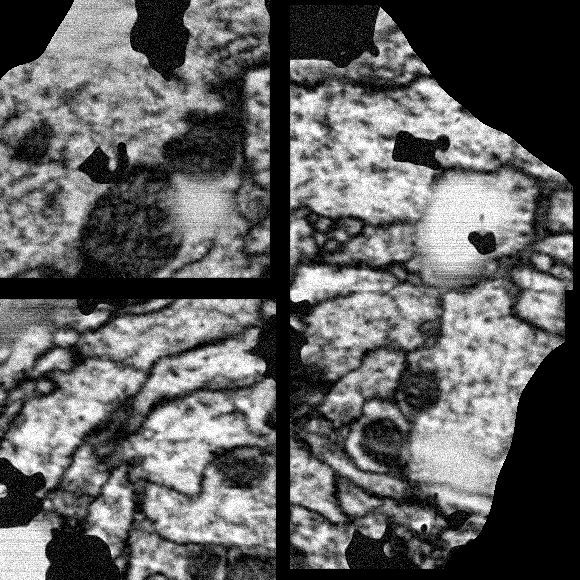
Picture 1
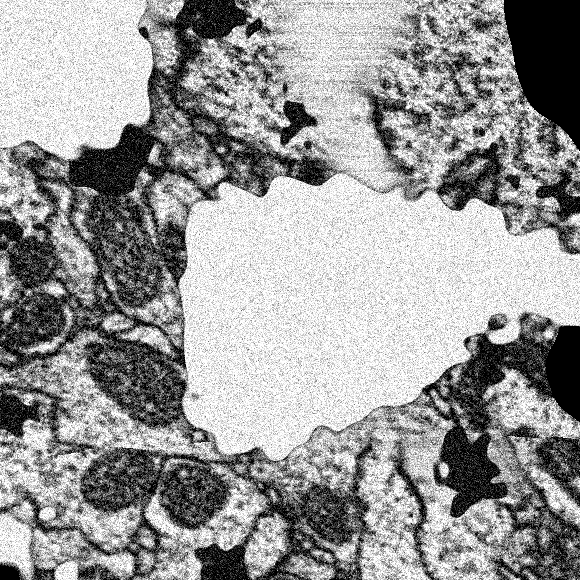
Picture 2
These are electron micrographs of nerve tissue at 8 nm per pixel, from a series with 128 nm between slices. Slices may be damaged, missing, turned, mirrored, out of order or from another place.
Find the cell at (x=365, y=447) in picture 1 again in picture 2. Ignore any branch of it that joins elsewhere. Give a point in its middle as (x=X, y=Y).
(x=41, y=321)

